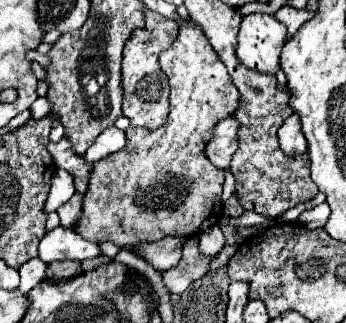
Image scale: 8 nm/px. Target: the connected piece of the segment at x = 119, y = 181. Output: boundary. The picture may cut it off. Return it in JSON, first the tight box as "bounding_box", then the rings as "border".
{"bounding_box":[75,20,239,246],"border":[[[185,20],[181,26],[181,32],[177,40],[159,56],[161,70],[169,78],[169,102],[171,112],[167,116],[167,122],[157,130],[143,130],[129,126],[125,130],[127,134],[127,146],[125,150],[119,150],[115,154],[109,154],[107,158],[93,164],[93,172],[89,178],[89,188],[83,198],[83,216],[75,226],[75,232],[79,232],[85,240],[91,242],[103,242],[109,240],[117,246],[135,246],[141,242],[155,242],[165,236],[199,236],[205,230],[209,230],[217,220],[221,218],[223,204],[223,170],[215,168],[207,156],[205,146],[207,140],[211,140],[211,132],[215,124],[235,112],[239,106],[239,92],[233,86],[227,68],[207,42],[205,34],[191,22]]]}

